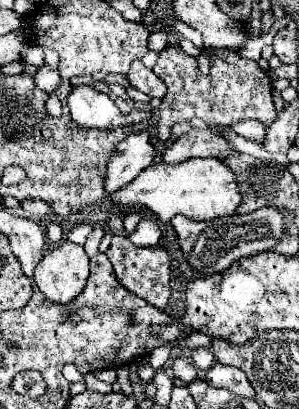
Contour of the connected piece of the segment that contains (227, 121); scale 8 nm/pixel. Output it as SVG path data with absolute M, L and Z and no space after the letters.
M170 43L160 55L154 65L154 73L166 83L168 91L162 99L162 105L158 109L158 121L154 125L154 135L160 141L166 141L170 137L170 131L176 123L188 121L192 117L200 117L206 123L214 125L234 125L238 121L256 119L264 127L270 127L274 123L274 117L278 115L272 101L272 81L262 71L262 67L252 61L240 57L240 49L228 49L228 47L206 47L206 55L212 59L212 69L208 75L202 75L198 71L196 59L186 55L180 49L180 43Z

